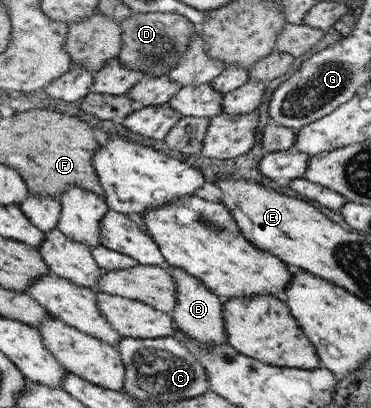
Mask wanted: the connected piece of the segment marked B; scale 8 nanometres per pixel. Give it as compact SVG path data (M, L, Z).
M166 262L163 268L168 269L176 282L176 309L170 314L175 321L175 326L189 334L200 345L213 347L214 345L225 345L228 343L224 324L224 302L204 284L200 278L185 273L184 269L175 265L168 265Z

